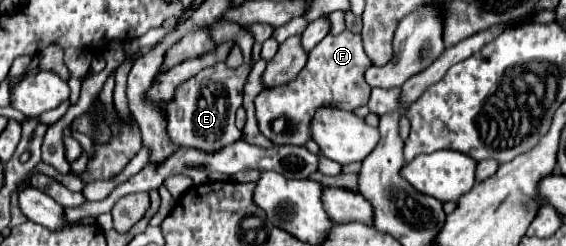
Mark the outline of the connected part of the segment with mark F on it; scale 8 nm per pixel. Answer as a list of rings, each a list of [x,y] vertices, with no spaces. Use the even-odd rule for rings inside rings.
[[[343,31],[339,35],[327,35],[309,53],[309,61],[297,79],[263,89],[257,99],[257,125],[259,131],[275,145],[305,145],[311,139],[311,121],[319,107],[341,107],[343,111],[355,111],[367,105],[371,87],[365,81],[365,71],[371,67],[371,59],[363,51],[361,35]]]

